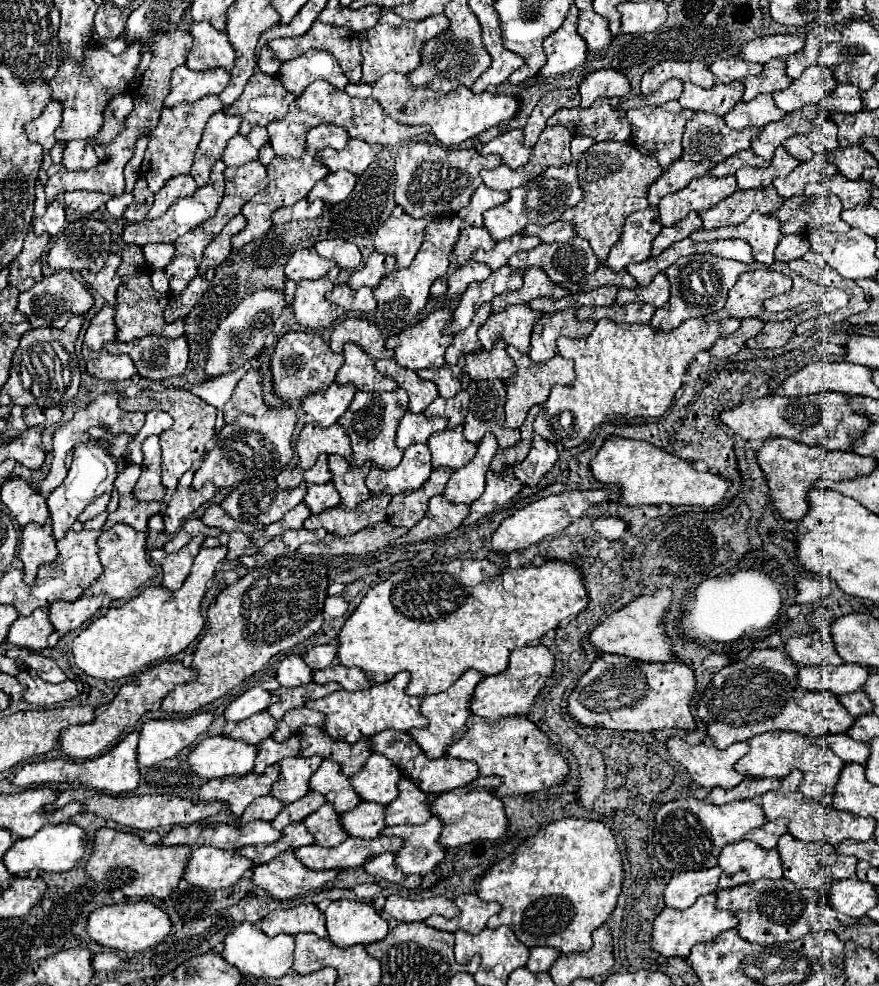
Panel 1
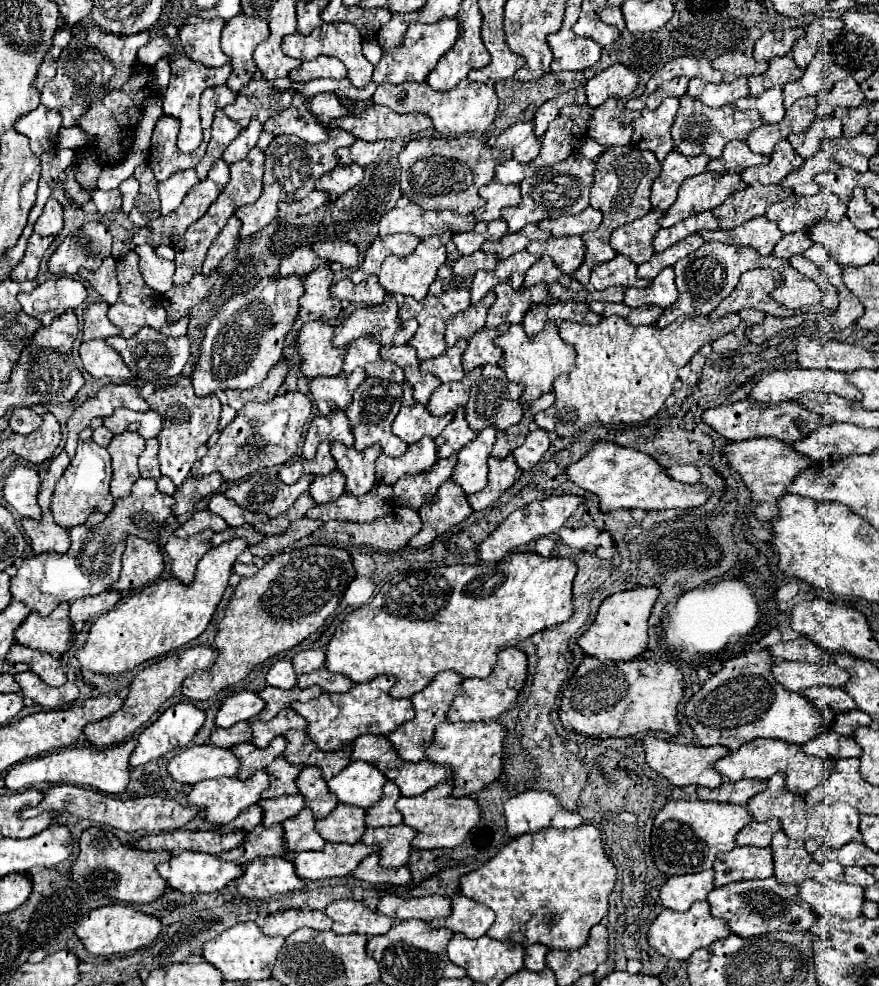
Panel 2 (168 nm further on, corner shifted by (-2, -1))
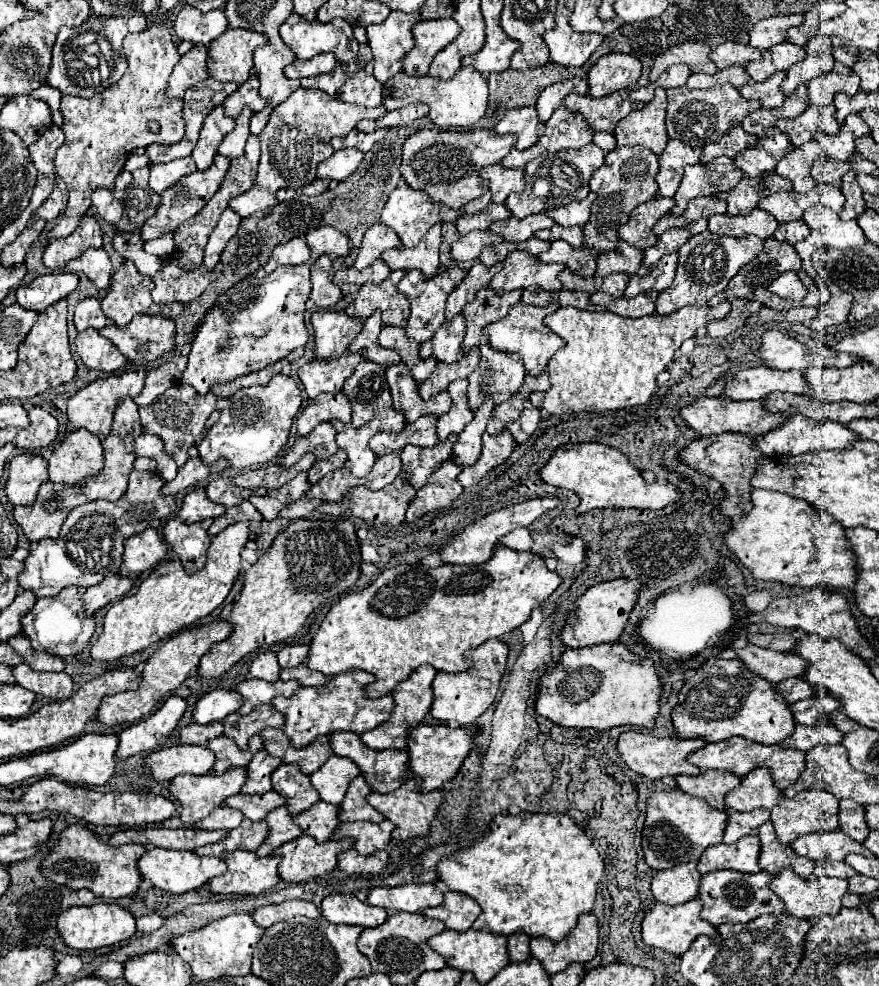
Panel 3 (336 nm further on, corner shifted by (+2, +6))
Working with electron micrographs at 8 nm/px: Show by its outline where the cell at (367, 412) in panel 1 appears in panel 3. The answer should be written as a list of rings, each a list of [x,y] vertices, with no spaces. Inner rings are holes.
[[[362,361],[356,371],[352,373],[352,377],[344,383],[342,393],[350,399],[352,403],[352,427],[360,429],[366,423],[370,423],[374,417],[380,417],[382,421],[382,431],[384,433],[400,433],[404,429],[404,417],[400,417],[400,413],[394,411],[392,407],[392,397],[390,397],[390,385],[386,381],[386,373],[384,367],[380,367],[378,363],[372,361]]]

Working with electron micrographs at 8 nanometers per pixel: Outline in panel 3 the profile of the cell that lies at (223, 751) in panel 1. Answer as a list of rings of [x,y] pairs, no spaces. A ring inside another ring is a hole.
[[[174,745],[148,755],[148,769],[156,781],[172,781],[176,775],[206,775],[216,763],[216,755],[200,745]]]

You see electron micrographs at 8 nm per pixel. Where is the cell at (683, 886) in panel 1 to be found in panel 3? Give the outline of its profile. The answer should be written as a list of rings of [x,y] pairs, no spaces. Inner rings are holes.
[[[688,861],[672,869],[658,871],[652,879],[652,895],[666,905],[680,905],[698,897],[702,875],[696,869],[698,861]]]

